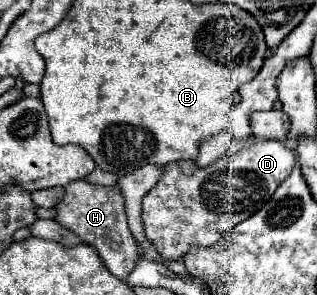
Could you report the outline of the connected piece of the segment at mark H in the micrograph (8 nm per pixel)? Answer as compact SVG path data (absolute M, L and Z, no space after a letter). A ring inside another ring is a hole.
M85 179L69 183L65 187L65 195L61 203L55 205L57 215L55 221L63 225L65 229L73 231L81 241L93 245L103 259L105 267L119 279L127 279L127 275L137 267L139 261L139 249L137 243L127 227L127 215L125 215L125 199L123 193L117 187L103 187L85 183Z

